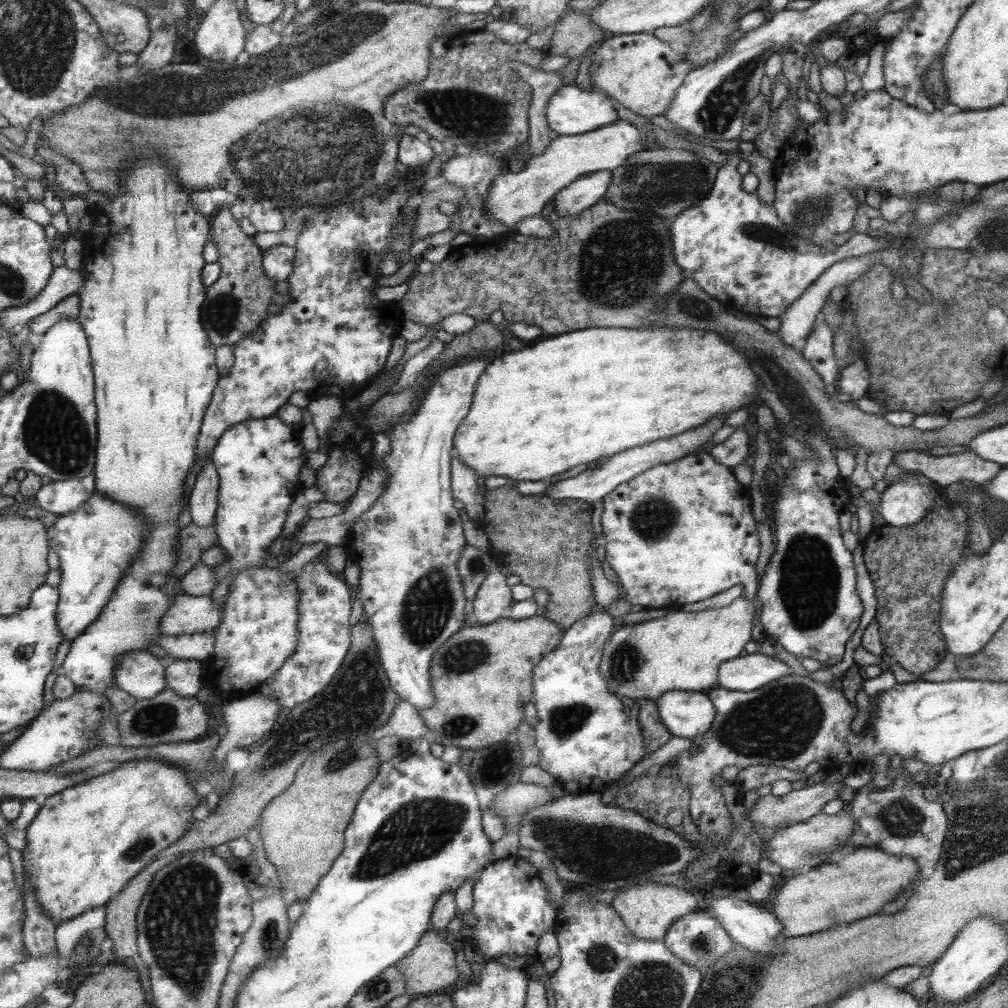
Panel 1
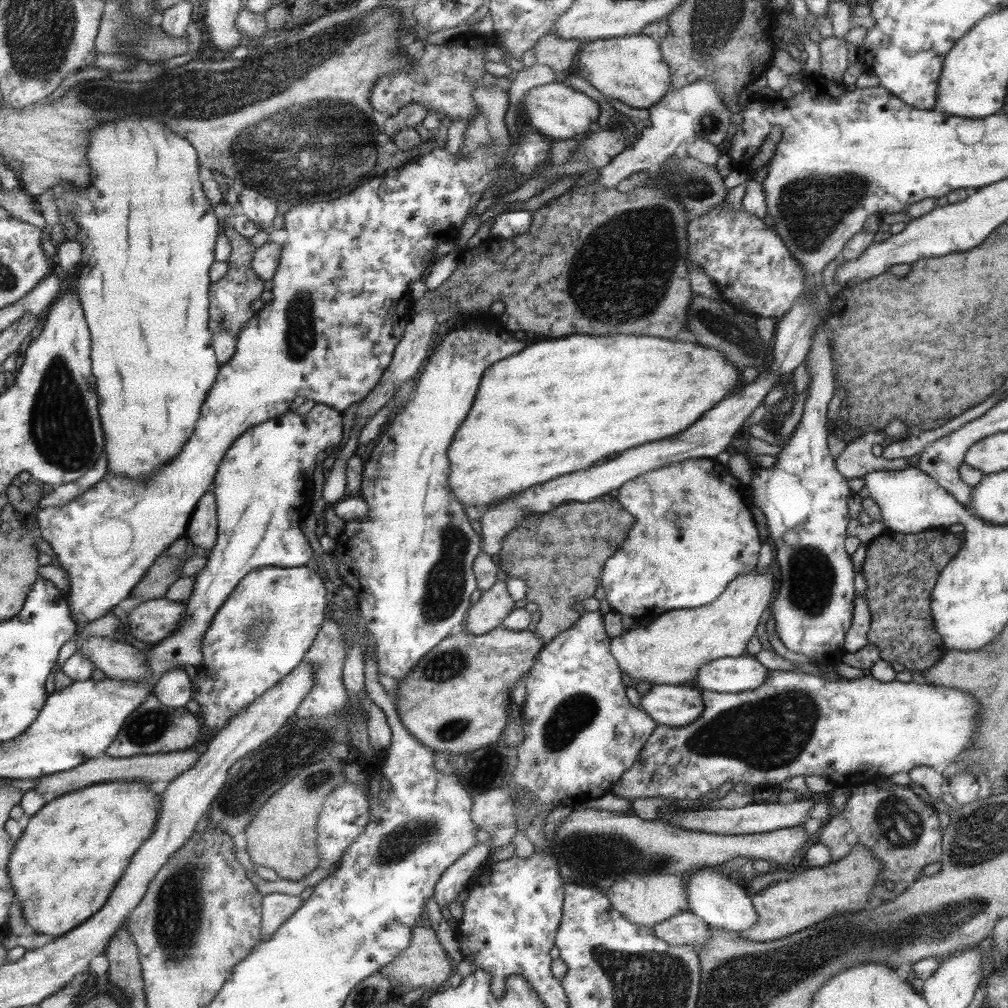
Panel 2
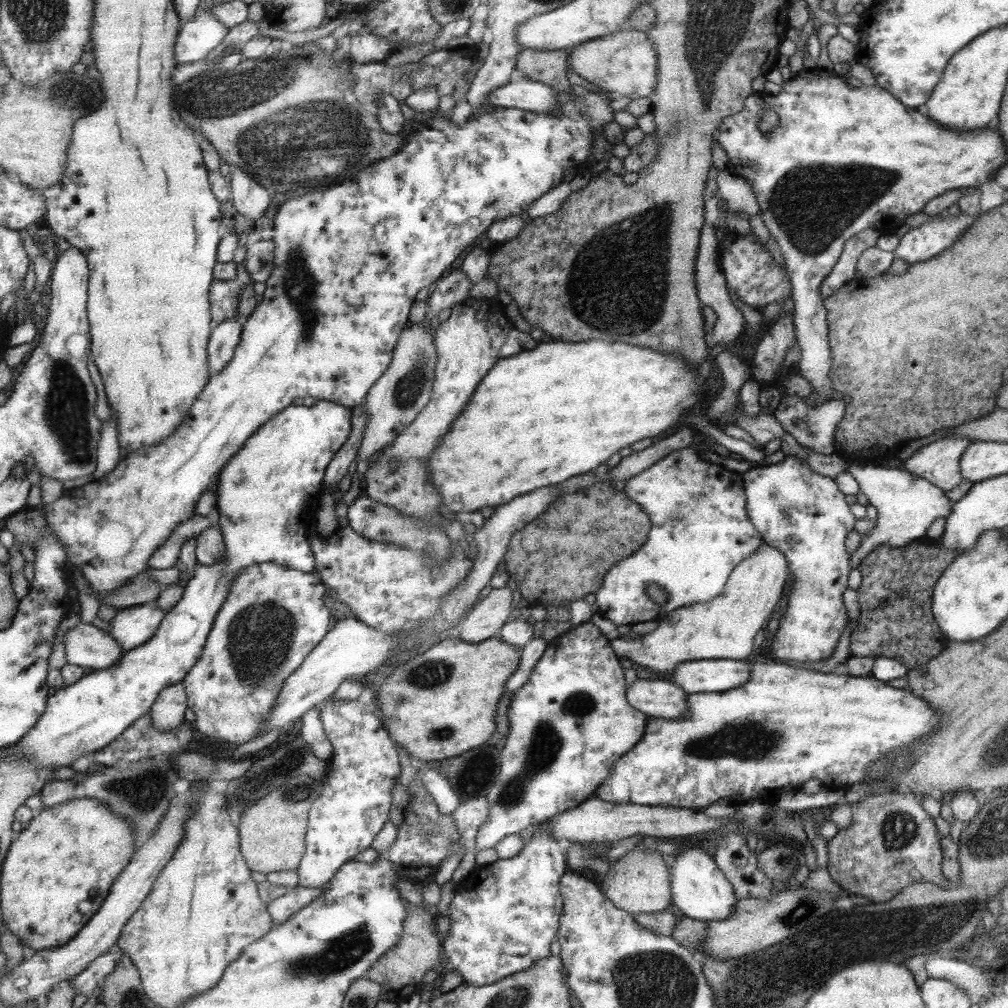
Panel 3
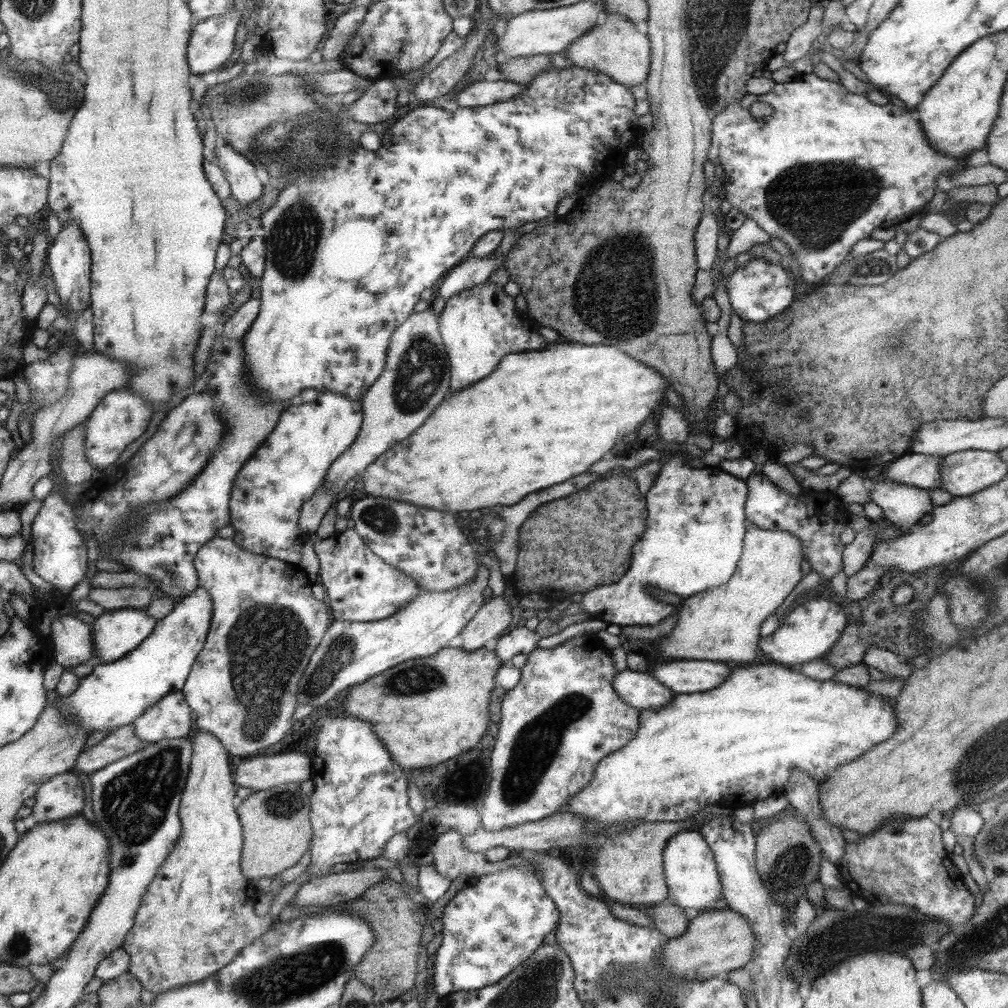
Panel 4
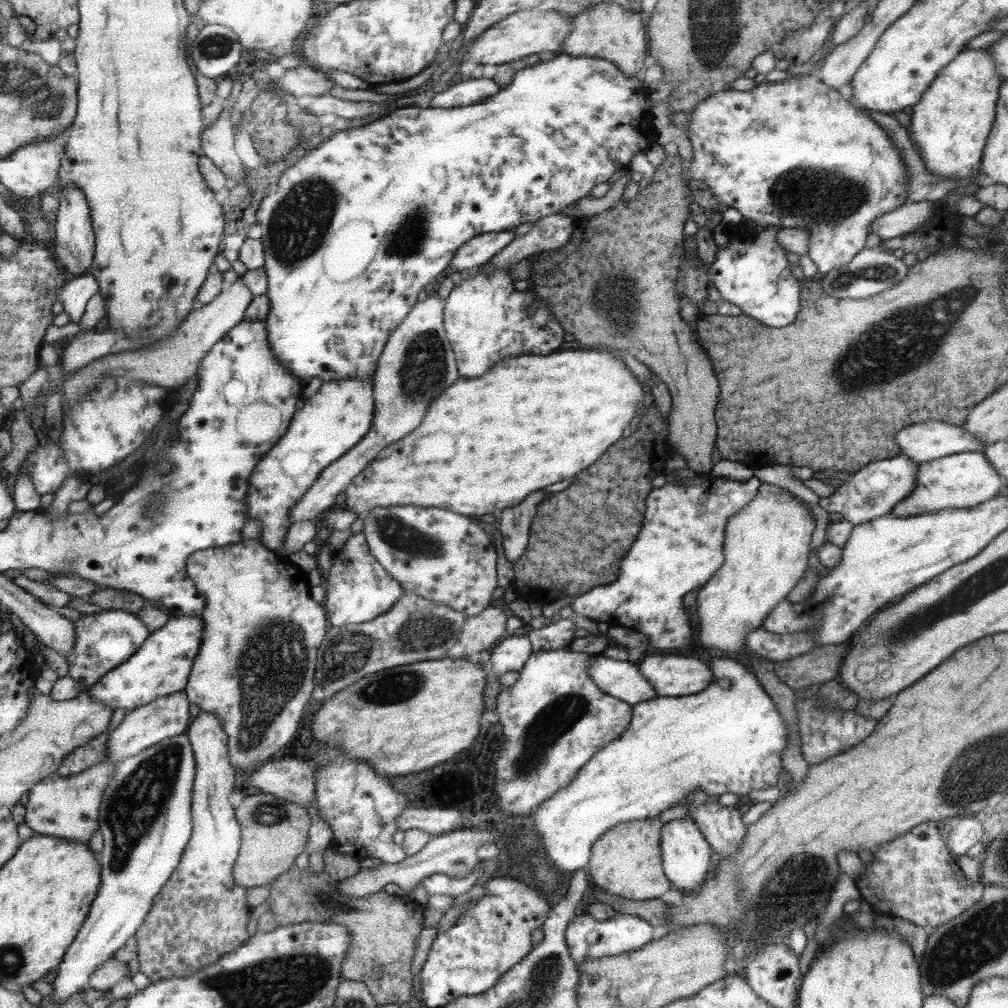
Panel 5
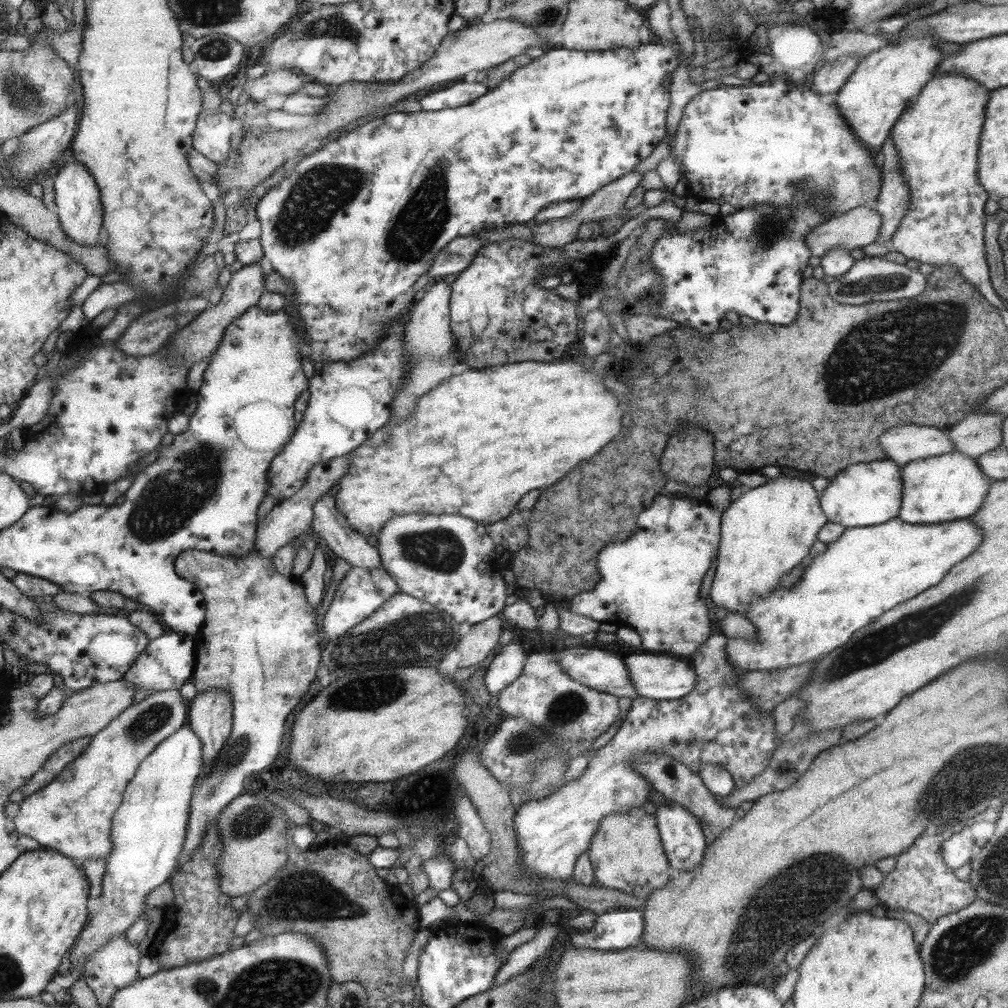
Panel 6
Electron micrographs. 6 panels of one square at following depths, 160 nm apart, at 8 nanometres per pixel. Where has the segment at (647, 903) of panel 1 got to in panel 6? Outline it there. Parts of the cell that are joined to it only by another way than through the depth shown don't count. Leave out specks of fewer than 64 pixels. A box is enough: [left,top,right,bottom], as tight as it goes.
[586,808,673,898]

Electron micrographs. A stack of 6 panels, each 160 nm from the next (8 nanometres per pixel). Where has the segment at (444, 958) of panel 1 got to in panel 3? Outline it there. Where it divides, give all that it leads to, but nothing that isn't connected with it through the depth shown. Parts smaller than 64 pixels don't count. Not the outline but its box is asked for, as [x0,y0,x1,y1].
[366,903,441,1003]

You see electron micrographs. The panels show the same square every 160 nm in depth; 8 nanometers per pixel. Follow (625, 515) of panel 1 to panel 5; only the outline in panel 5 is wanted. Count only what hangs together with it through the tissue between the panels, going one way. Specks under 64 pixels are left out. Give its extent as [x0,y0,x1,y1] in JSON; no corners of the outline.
[527,474,760,651]

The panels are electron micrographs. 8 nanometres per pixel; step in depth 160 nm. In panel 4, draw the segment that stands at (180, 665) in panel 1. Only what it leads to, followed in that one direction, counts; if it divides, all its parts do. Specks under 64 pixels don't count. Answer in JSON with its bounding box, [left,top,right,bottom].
[134,691,194,744]

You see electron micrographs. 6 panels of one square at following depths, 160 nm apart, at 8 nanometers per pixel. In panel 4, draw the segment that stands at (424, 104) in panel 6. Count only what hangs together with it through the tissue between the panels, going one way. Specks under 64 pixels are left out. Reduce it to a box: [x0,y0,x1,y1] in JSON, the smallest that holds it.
[454,80,526,108]

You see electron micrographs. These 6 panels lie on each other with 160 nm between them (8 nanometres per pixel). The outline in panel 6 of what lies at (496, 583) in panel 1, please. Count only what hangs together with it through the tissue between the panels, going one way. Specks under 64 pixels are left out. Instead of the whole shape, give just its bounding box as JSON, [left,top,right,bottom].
[456,615,503,668]

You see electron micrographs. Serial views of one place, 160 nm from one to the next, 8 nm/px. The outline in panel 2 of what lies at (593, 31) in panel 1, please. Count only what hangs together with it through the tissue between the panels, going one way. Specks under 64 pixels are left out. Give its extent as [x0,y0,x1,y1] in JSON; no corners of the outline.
[532,32,582,72]

